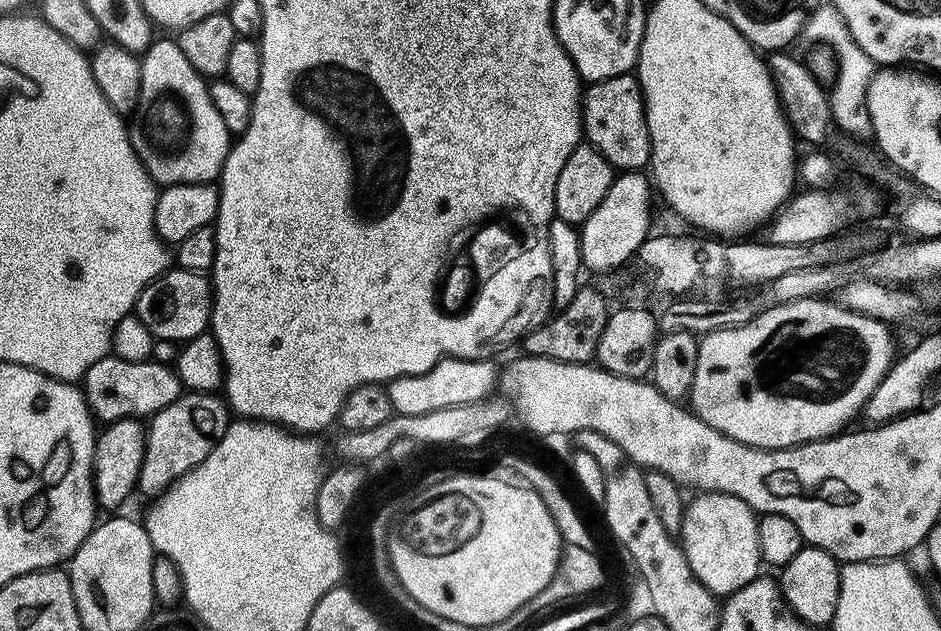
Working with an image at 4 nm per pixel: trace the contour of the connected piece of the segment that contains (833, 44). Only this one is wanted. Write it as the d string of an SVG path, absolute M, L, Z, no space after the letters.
M822 4L808 19L804 31L805 39L811 43L822 43L835 53L837 57L836 83L833 85L830 99L832 102L832 119L835 127L840 128L854 138L873 137L873 124L869 120L868 105L865 96L868 93L869 82L876 73L876 65L864 50L853 40L845 22L835 5Z

